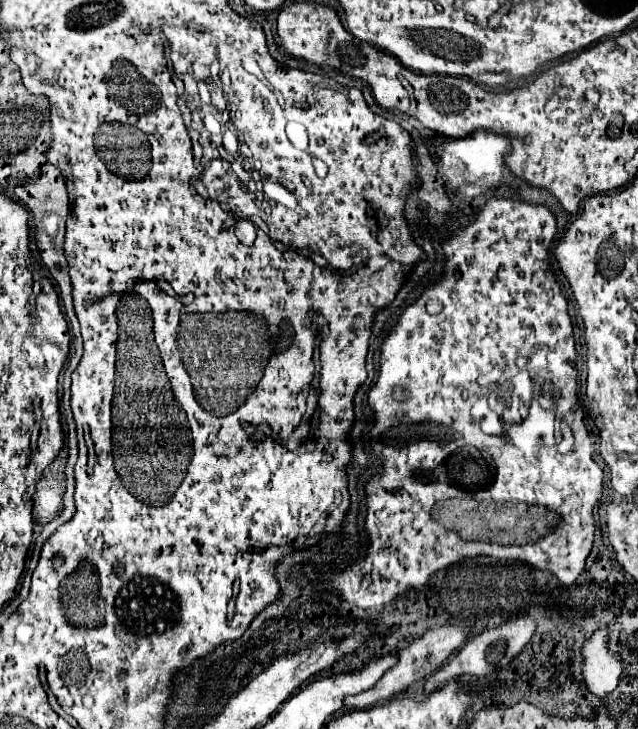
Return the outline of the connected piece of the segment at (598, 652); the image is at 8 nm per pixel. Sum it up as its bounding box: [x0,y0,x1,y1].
[583,629,621,699]

